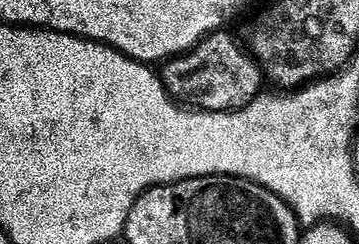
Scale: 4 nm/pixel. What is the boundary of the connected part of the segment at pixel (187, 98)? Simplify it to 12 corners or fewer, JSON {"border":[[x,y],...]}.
{"border":[[226,33],[160,68],[176,102],[238,111],[262,94],[256,59]]}

